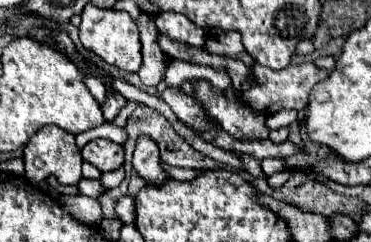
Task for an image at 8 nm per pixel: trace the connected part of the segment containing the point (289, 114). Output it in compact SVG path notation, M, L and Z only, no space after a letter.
M278 110L278 112L268 116L268 126L272 130L276 130L276 128L282 128L282 126L290 126L296 120L298 120L298 112L296 110Z

